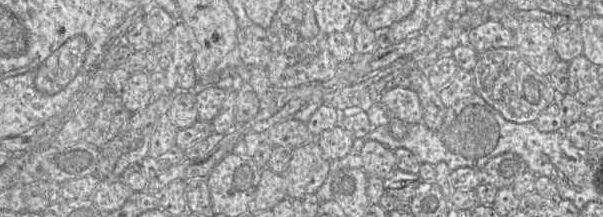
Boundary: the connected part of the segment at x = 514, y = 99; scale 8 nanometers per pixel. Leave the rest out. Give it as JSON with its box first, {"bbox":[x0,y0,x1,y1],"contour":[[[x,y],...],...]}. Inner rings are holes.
{"bbox":[472,48,559,123],"contour":[[[493,48],[479,53],[472,73],[475,91],[506,120],[514,123],[534,123],[549,105],[559,99],[548,76],[535,72],[516,48]]]}

